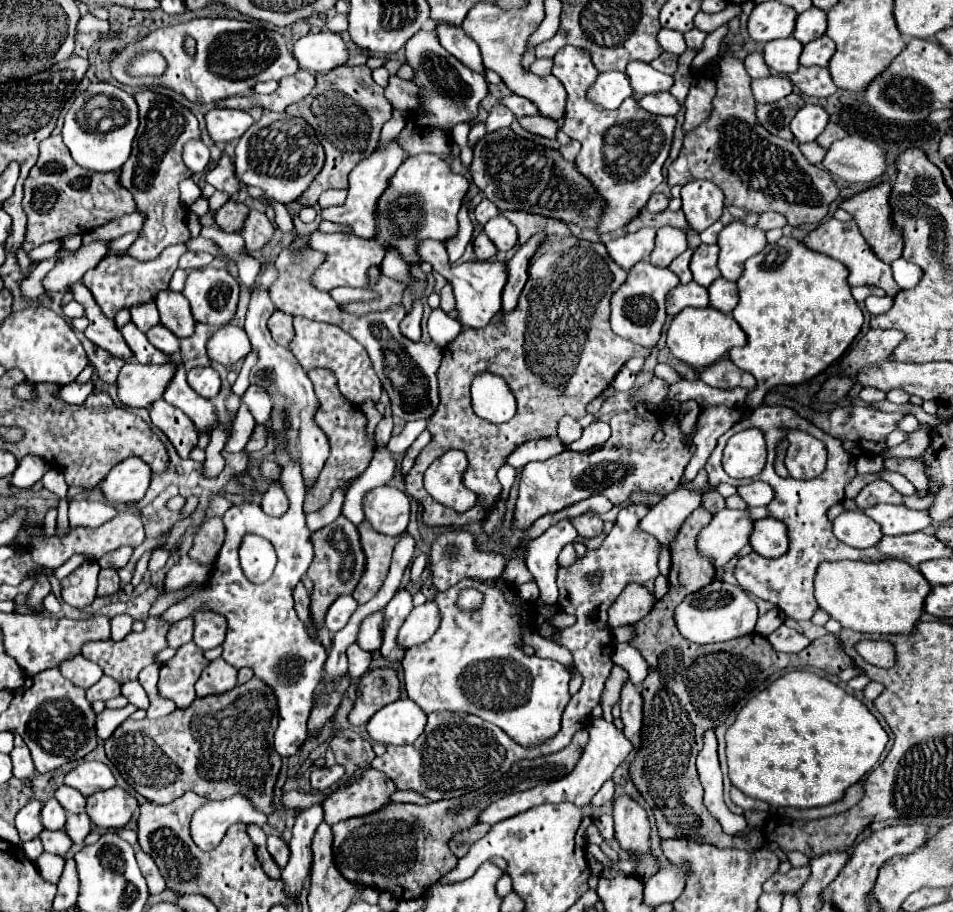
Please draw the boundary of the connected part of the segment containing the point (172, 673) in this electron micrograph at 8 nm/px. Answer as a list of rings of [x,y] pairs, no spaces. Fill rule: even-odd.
[[[188,642],[182,646],[174,658],[162,664],[160,668],[160,694],[174,700],[178,708],[186,708],[196,698],[194,684],[200,678],[204,666],[208,666],[208,660],[202,656],[202,650]]]

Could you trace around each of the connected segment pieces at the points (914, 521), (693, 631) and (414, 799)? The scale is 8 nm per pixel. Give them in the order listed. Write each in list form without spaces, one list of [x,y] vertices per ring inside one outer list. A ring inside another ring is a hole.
[[[878,504],[876,506],[870,506],[864,510],[866,516],[874,518],[880,526],[882,526],[882,532],[888,534],[888,536],[900,536],[900,534],[912,534],[912,532],[920,532],[920,530],[926,530],[932,522],[930,518],[930,510],[912,510],[903,504]]]
[[[714,580],[698,592],[688,594],[674,610],[674,620],[680,634],[694,644],[714,644],[726,642],[732,638],[740,638],[754,632],[758,618],[758,608],[750,600],[750,596],[740,588],[726,582]]]
[[[411,790],[398,791],[391,796],[391,800],[396,803],[414,803],[427,805],[431,803],[427,798]]]

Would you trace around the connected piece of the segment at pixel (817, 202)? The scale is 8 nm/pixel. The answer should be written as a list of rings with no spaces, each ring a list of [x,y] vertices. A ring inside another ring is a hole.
[[[732,54],[720,58],[720,78],[716,80],[716,96],[708,120],[684,136],[680,156],[668,168],[668,184],[684,186],[694,180],[714,182],[726,196],[726,206],[754,210],[758,214],[774,210],[786,216],[790,226],[818,224],[832,200],[838,196],[838,186],[832,176],[810,164],[792,140],[772,136],[756,118],[756,100],[750,88],[750,74],[744,62]]]

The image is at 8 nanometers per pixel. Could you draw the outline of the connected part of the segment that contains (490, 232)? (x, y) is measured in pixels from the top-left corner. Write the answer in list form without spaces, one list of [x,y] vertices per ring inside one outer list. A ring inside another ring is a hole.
[[[502,214],[488,220],[488,224],[484,226],[484,234],[496,244],[498,250],[504,250],[504,252],[512,250],[516,246],[516,242],[518,242],[516,228]]]

